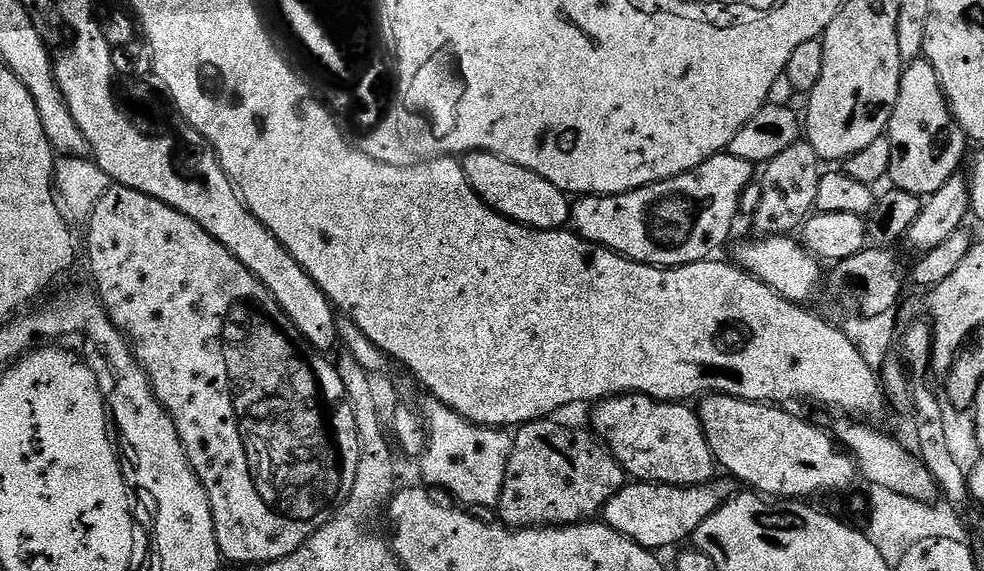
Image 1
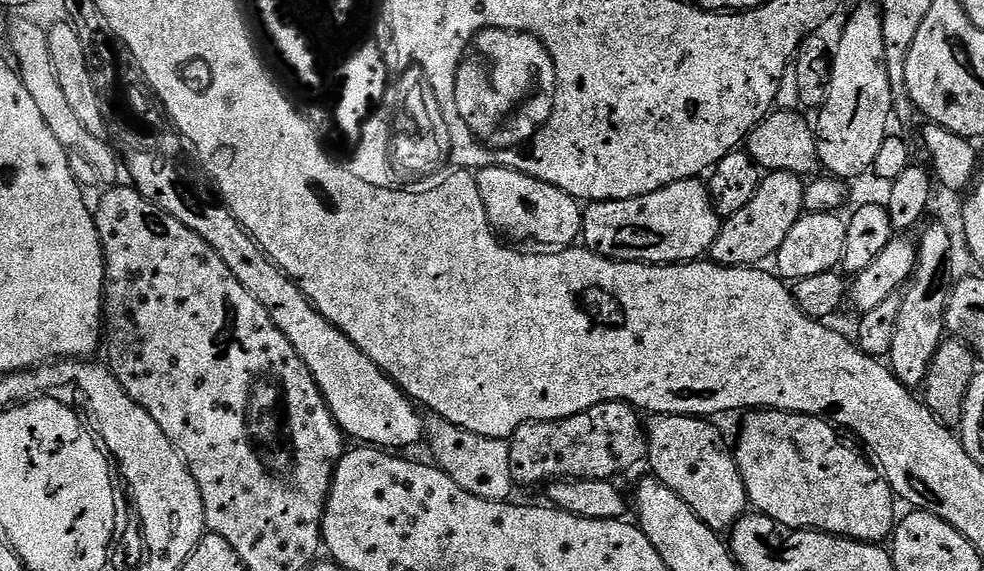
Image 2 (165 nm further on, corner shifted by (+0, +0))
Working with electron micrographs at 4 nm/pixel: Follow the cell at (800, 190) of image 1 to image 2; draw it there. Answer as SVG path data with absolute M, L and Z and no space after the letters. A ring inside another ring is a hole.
M768 172L752 200L721 223L718 238L712 243L711 259L727 268L743 268L759 265L767 256L775 257L804 212L804 186L805 181L792 172Z

